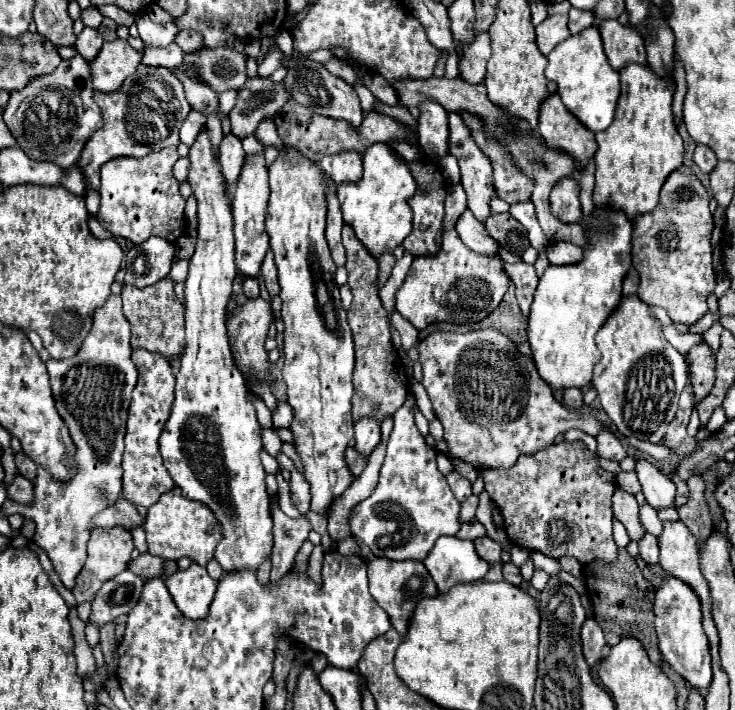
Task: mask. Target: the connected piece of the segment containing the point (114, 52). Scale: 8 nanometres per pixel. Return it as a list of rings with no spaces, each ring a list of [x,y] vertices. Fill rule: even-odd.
[[[126,40],[104,42],[100,54],[90,62],[94,88],[100,92],[114,92],[132,76],[142,60],[142,52],[130,48]]]

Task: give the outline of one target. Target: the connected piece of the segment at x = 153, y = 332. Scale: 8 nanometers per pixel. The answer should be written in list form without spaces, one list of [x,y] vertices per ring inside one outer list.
[[[164,278],[146,288],[124,286],[122,288],[122,302],[124,302],[124,318],[130,322],[132,328],[132,348],[144,348],[148,352],[158,352],[164,358],[180,360],[184,350],[184,310],[186,304],[174,294],[174,280]]]

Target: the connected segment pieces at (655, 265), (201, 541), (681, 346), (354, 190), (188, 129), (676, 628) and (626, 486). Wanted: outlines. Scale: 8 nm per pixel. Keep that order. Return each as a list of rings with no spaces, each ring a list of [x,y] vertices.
[[[680,166],[678,170],[674,170],[666,178],[660,190],[658,206],[652,212],[642,214],[634,220],[632,266],[640,274],[638,298],[646,304],[662,306],[668,312],[670,320],[676,324],[690,326],[708,312],[706,298],[714,294],[714,286],[716,286],[716,270],[712,268],[712,246],[710,246],[712,228],[714,224],[712,224],[712,214],[708,210],[708,194],[700,184],[700,180],[696,178],[696,174],[692,172],[692,168],[688,166]]]
[[[172,488],[170,492],[162,494],[160,500],[148,508],[144,532],[148,532],[148,552],[154,556],[160,556],[164,560],[178,560],[182,556],[188,556],[200,566],[206,566],[212,556],[216,544],[222,540],[220,522],[210,512],[206,504],[192,502],[180,494],[180,488]]]
[[[662,324],[662,332],[664,332],[664,336],[666,336],[666,340],[672,344],[672,346],[676,346],[682,354],[684,352],[688,352],[692,346],[696,346],[696,344],[700,344],[702,342],[702,336],[700,334],[680,334],[672,324]]]
[[[372,144],[364,154],[362,154],[362,168],[364,174],[358,182],[348,182],[340,184],[336,190],[336,196],[342,206],[342,218],[344,224],[350,224],[356,238],[364,244],[370,256],[380,258],[384,252],[392,252],[396,246],[402,244],[402,240],[408,236],[412,230],[412,210],[408,208],[408,200],[412,198],[412,192],[416,192],[416,182],[412,180],[412,174],[408,172],[408,166],[404,164],[402,158],[398,158],[388,144]]]
[[[192,110],[192,112],[184,118],[184,122],[182,122],[180,140],[182,140],[184,144],[188,144],[188,146],[194,144],[196,138],[198,138],[198,134],[200,134],[200,130],[204,128],[204,124],[206,124],[206,114]]]
[[[666,578],[664,584],[656,590],[656,602],[654,602],[654,614],[656,614],[656,634],[658,634],[658,650],[664,658],[664,662],[686,680],[696,690],[708,688],[712,680],[712,666],[710,666],[710,648],[708,638],[702,630],[702,616],[700,616],[700,602],[696,600],[696,594],[688,590],[682,580]]]
[[[620,472],[618,476],[616,476],[616,482],[618,482],[618,486],[622,488],[622,490],[626,490],[628,494],[638,494],[640,492],[640,482],[638,482],[638,478],[636,478],[636,472]]]

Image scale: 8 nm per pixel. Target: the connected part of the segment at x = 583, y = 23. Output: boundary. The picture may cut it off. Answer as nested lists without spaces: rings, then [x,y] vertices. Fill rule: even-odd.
[[[576,8],[570,10],[570,18],[568,18],[568,30],[570,30],[570,34],[582,32],[590,24],[592,24],[592,12],[580,12]]]

